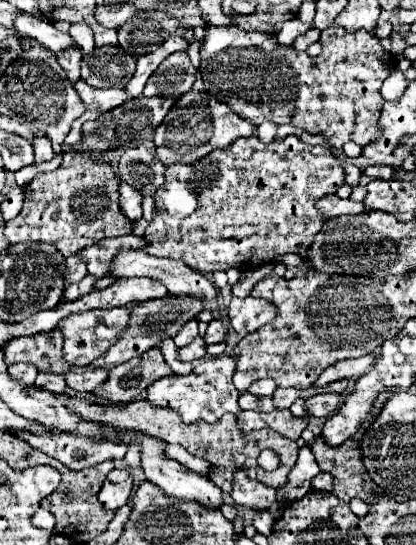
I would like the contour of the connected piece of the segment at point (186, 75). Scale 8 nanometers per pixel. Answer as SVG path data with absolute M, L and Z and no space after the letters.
M176 51L168 55L164 63L150 75L144 97L178 97L184 91L192 89L196 69L190 65L186 51Z

